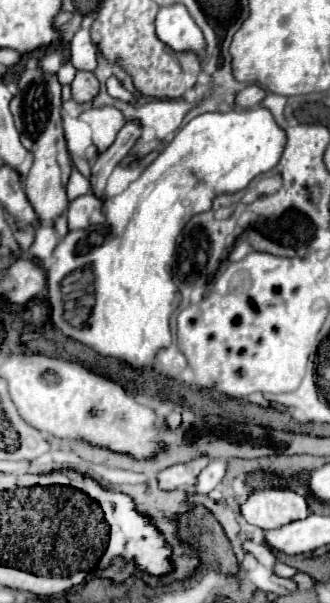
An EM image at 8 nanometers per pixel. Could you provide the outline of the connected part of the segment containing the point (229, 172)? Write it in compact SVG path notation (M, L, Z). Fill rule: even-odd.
M260 106L250 110L206 112L192 118L124 192L104 198L104 226L68 232L60 240L46 268L52 328L90 346L100 356L120 360L126 368L142 370L152 366L156 354L172 344L170 316L182 300L172 274L176 236L194 214L210 210L216 196L244 190L252 178L272 170L282 156L284 144L284 130ZM92 232L100 232L104 242L90 248L88 254L76 254L78 244ZM86 266L94 274L94 306L86 324L74 326L64 314L60 282L74 270Z

